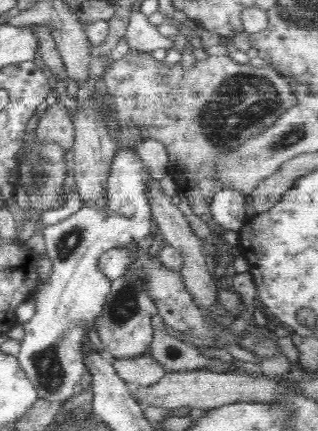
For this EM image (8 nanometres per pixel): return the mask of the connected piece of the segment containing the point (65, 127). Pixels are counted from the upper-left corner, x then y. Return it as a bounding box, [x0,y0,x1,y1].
[36,103,75,152]

